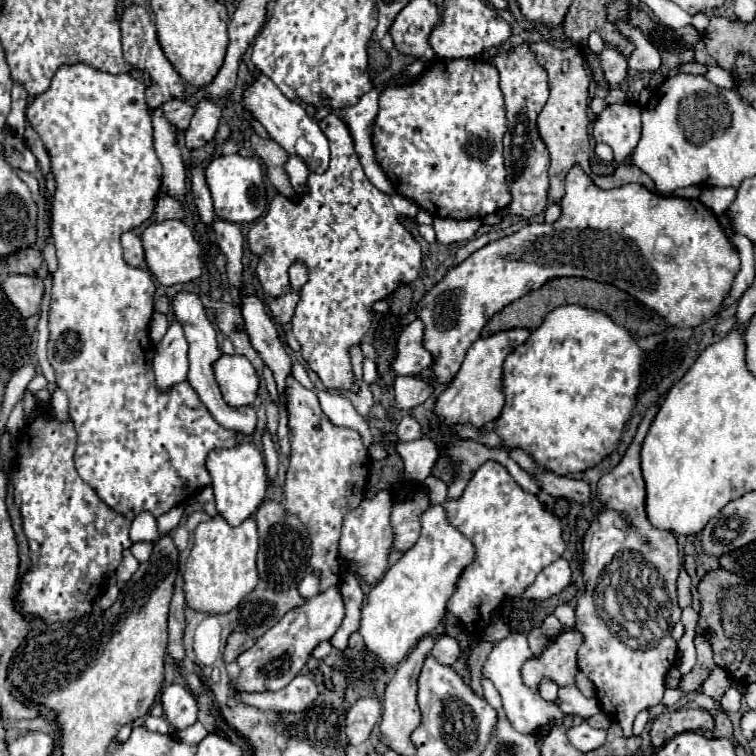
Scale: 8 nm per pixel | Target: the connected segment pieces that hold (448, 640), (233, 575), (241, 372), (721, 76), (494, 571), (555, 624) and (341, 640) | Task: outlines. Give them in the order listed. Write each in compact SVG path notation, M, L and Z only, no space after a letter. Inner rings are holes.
M441 636L441 638L435 642L435 646L433 646L431 654L435 656L435 660L437 660L439 664L451 666L453 662L457 662L457 658L459 658L459 654L461 654L461 650L459 650L457 640L453 640L451 636Z
M223 518L199 524L195 530L195 544L183 572L187 606L205 614L231 612L231 608L235 608L243 596L257 586L257 548L259 536L255 518L247 518L241 526L229 526Z
M221 354L221 358L213 364L213 372L227 404L237 408L251 406L255 402L259 390L259 376L245 356Z
M711 66L711 68L707 70L705 78L711 80L711 82L713 82L715 86L719 86L719 88L729 88L729 90L735 88L735 82L733 82L733 78L731 78L731 72L729 72L729 70L723 70L723 68L719 68L719 66Z
M499 462L479 466L459 500L447 500L447 486L435 476L429 476L423 482L423 488L427 488L431 504L445 506L449 522L461 530L477 550L475 562L465 568L457 590L447 604L447 610L461 624L469 618L469 632L487 628L495 620L493 610L507 598L521 596L535 582L535 576L553 560L561 558L565 550L559 518L545 510L537 496L523 492ZM471 608L479 608L473 616L475 620L471 620Z
M549 614L549 616L545 616L545 620L543 620L543 630L545 630L545 634L547 636L551 636L551 638L555 638L555 636L559 636L561 634L561 624L559 624L559 620L557 620L557 616L555 614Z
M345 574L343 582L339 584L339 590L345 600L345 620L339 626L339 630L331 638L331 646L337 650L347 648L347 640L353 632L359 630L359 620L361 620L361 608L365 604L365 592L355 578L355 574Z

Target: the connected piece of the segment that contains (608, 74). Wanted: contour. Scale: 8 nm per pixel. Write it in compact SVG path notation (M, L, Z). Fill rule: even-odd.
M605 44L599 58L601 58L601 66L603 66L603 72L609 84L619 84L625 80L627 70L629 70L627 58L617 48L613 48L611 44Z

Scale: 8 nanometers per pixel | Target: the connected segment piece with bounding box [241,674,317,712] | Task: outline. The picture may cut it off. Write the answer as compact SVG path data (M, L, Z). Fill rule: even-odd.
M299 674L285 688L277 692L255 692L241 694L241 700L259 710L283 710L283 712L303 712L317 698L317 688L311 678Z

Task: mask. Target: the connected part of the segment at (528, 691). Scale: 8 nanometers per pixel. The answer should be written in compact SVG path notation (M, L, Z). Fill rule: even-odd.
M509 634L507 638L493 642L493 650L491 650L491 654L487 656L487 660L483 664L483 676L489 678L493 682L493 686L497 688L497 692L501 694L507 720L521 734L533 734L537 728L541 728L549 720L553 720L557 716L557 712L561 712L560 708L557 708L553 702L543 700L541 692L537 688L527 688L527 684L523 684L521 668L531 656L533 654L529 650L527 638L517 636L517 634Z

